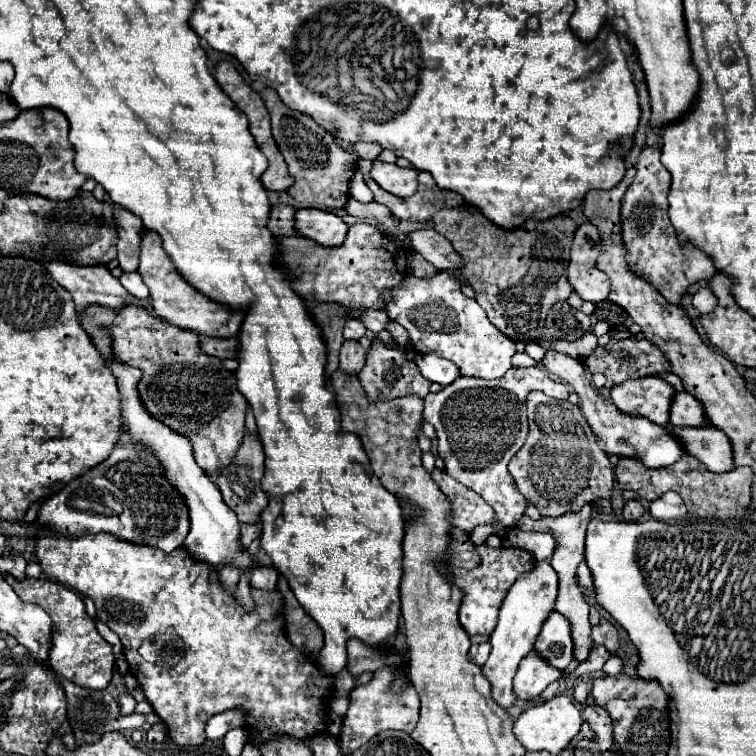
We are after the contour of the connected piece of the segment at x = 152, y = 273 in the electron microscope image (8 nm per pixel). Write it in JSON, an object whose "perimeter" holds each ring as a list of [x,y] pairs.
{"perimeter":[[[144,230],[142,232],[142,242],[140,242],[140,266],[138,272],[144,280],[144,284],[150,288],[150,300],[154,306],[156,316],[164,318],[166,322],[184,328],[184,330],[192,330],[198,334],[206,334],[206,336],[218,336],[218,338],[230,338],[238,334],[238,328],[242,324],[242,316],[238,310],[228,310],[224,312],[224,306],[208,300],[206,296],[202,296],[200,292],[196,292],[184,278],[182,274],[176,270],[176,266],[172,264],[172,260],[168,258],[168,254],[162,248],[162,240],[156,232],[152,230]]]}

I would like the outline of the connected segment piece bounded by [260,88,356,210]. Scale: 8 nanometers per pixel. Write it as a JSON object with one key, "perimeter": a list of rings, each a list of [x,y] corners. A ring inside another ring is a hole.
{"perimeter":[[[264,88],[260,92],[270,118],[272,118],[272,134],[274,140],[280,148],[280,154],[284,156],[288,164],[288,172],[294,178],[294,184],[288,188],[290,198],[294,198],[300,204],[320,204],[328,208],[344,208],[350,192],[348,192],[348,182],[352,174],[356,172],[356,158],[352,160],[352,154],[346,152],[342,146],[336,144],[336,140],[320,128],[310,116],[304,116],[302,112],[290,110],[276,94],[272,88]],[[352,162],[354,162],[354,172],[352,172]]]}

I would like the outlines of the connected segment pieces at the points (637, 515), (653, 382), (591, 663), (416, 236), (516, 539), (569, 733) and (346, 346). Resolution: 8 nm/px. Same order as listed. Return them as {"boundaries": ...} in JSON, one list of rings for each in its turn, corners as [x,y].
{"boundaries":[[[[634,498],[626,500],[624,510],[622,510],[622,518],[624,518],[626,522],[640,520],[640,518],[642,518],[642,514],[644,514],[644,506],[640,504],[640,500],[634,500]]],[[[660,376],[644,380],[626,380],[624,384],[618,384],[610,390],[612,402],[618,410],[632,416],[644,416],[660,426],[670,424],[668,410],[672,406],[674,394],[674,386]]],[[[604,648],[604,650],[592,650],[590,656],[588,656],[588,660],[579,664],[579,666],[573,671],[573,676],[578,678],[602,670],[602,666],[604,666],[604,662],[606,662],[608,658],[610,658],[610,654],[608,654],[606,648]]],[[[414,230],[408,234],[410,246],[422,254],[430,264],[434,264],[438,270],[454,270],[460,266],[460,256],[454,252],[452,244],[440,236],[436,230]]],[[[518,528],[509,531],[502,538],[504,546],[520,546],[528,550],[538,561],[550,560],[554,551],[554,538],[550,533],[524,532]]],[[[560,692],[554,698],[550,698],[550,700],[542,702],[542,704],[532,706],[526,712],[522,712],[518,716],[518,720],[514,722],[514,734],[522,742],[522,746],[526,750],[530,750],[530,752],[548,750],[552,754],[558,754],[580,732],[582,722],[584,720],[582,720],[582,714],[580,714],[580,708],[576,706],[576,702],[568,694]]],[[[346,340],[340,348],[340,370],[348,374],[358,374],[364,366],[366,350],[360,346],[358,340]]]]}

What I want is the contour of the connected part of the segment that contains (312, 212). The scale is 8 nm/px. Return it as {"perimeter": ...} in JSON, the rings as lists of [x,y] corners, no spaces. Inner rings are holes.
{"perimeter":[[[300,208],[296,212],[296,230],[322,246],[340,246],[346,238],[348,224],[334,212],[320,208]]]}

